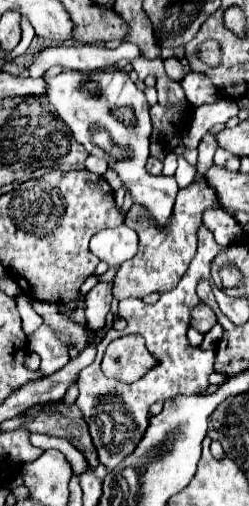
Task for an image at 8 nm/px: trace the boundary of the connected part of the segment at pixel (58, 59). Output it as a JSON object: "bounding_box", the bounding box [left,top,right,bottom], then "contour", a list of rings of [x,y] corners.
{"bounding_box":[28,43,141,77],"contour":[[[121,43],[117,49],[107,49],[101,45],[75,45],[75,47],[51,45],[35,53],[28,71],[31,77],[43,77],[43,73],[49,67],[61,65],[63,69],[71,69],[71,71],[93,73],[95,69],[109,69],[121,59],[131,61],[139,55],[141,51],[133,43]]]}

